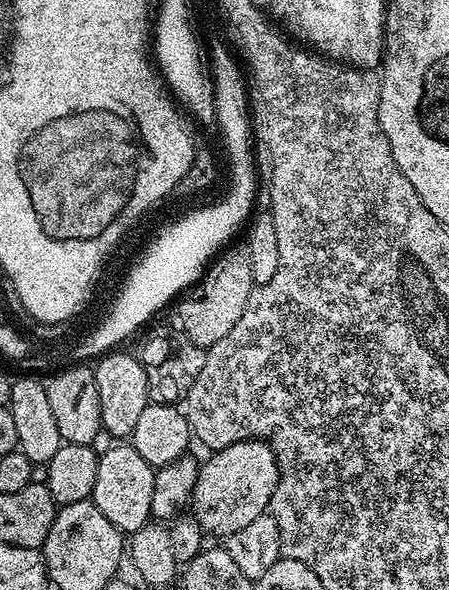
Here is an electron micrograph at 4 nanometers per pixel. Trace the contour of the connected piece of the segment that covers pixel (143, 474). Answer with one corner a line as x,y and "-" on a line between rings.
110,445
105,452
99,454
96,465
96,485
92,501
123,533
139,531
151,522
152,516
152,485
154,484
155,468
150,466
132,445

